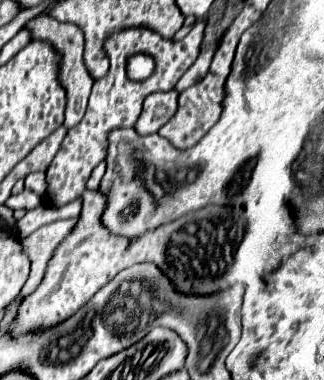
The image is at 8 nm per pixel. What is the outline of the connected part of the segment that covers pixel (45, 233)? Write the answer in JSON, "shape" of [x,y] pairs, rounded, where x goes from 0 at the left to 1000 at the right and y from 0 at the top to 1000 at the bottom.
{"shape":[[[188,576],[139,589],[120,605],[108,605],[102,616],[65,626],[77,668],[96,684],[96,721],[90,721],[71,763],[65,763],[65,779],[83,779],[108,763],[108,753],[133,732],[145,684],[157,679],[170,642],[182,642],[182,632],[198,632],[213,611],[219,608],[204,608],[204,576]]]}

